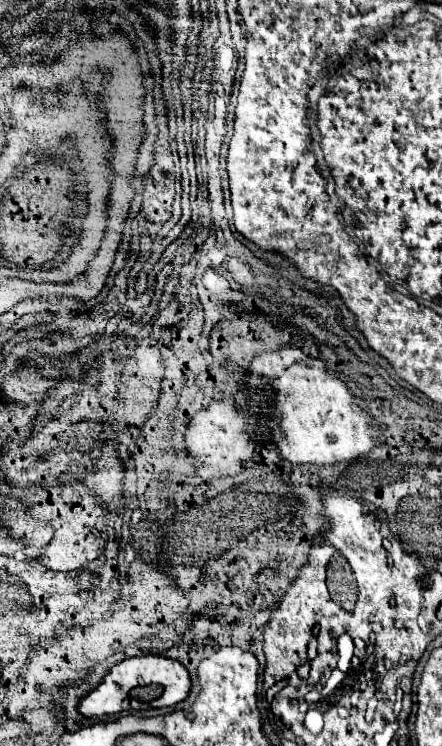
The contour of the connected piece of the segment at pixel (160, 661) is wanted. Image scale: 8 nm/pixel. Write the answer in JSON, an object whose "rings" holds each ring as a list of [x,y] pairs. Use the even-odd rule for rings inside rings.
{"rings":[[[145,654],[145,656],[135,656],[135,658],[127,658],[119,664],[115,664],[111,670],[105,672],[103,680],[99,682],[97,688],[93,688],[89,694],[85,694],[79,700],[79,712],[85,718],[101,718],[101,716],[109,716],[109,714],[119,714],[125,710],[125,700],[129,696],[131,688],[137,686],[161,686],[163,692],[159,698],[149,702],[149,708],[161,708],[161,706],[173,706],[181,700],[187,698],[189,688],[191,688],[191,680],[189,680],[189,672],[175,660],[163,658],[163,656],[153,656],[153,654]]]}

